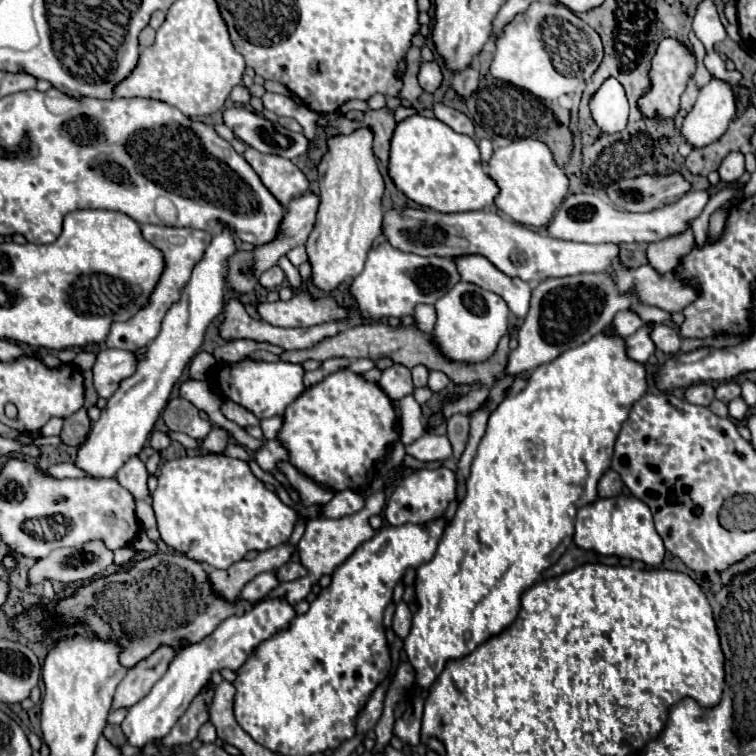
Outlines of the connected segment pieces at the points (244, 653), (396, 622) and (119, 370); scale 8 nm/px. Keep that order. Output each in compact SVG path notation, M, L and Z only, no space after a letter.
M265 600L263 604L257 604L251 612L245 612L243 616L227 618L211 636L207 636L207 640L181 650L175 656L175 660L169 664L163 678L151 688L151 692L143 700L139 700L135 706L129 708L121 724L127 744L143 750L147 744L155 740L159 742L163 736L167 736L167 732L175 726L181 714L189 708L191 700L211 680L211 674L215 670L223 670L223 668L239 670L261 642L269 640L281 630L287 630L295 616L297 614L293 606L287 604L285 600Z
M399 602L393 614L393 632L403 640L411 630L411 610L405 602Z
M115 350L99 352L93 366L93 384L99 398L111 396L111 392L115 392L115 384L119 384L123 376L131 376L131 372L135 372L133 352L115 352Z

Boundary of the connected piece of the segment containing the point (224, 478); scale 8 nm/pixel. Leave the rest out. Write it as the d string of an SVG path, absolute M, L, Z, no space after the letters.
M225 454L167 460L157 474L157 490L151 498L161 540L183 556L219 570L243 560L247 552L289 542L297 524L297 512L267 490L247 462Z

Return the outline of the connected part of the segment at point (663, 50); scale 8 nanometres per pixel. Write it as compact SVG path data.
M665 38L659 42L659 48L655 52L653 58L653 66L651 66L651 88L649 92L639 100L639 108L645 116L653 116L659 114L663 118L673 118L679 110L679 96L685 90L685 84L689 80L689 76L695 72L695 58L687 52L685 46L681 46L677 40L673 38Z

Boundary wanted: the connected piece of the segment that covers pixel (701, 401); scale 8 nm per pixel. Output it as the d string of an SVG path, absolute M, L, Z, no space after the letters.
M695 384L685 390L685 400L697 406L709 406L713 402L713 386L711 384Z

